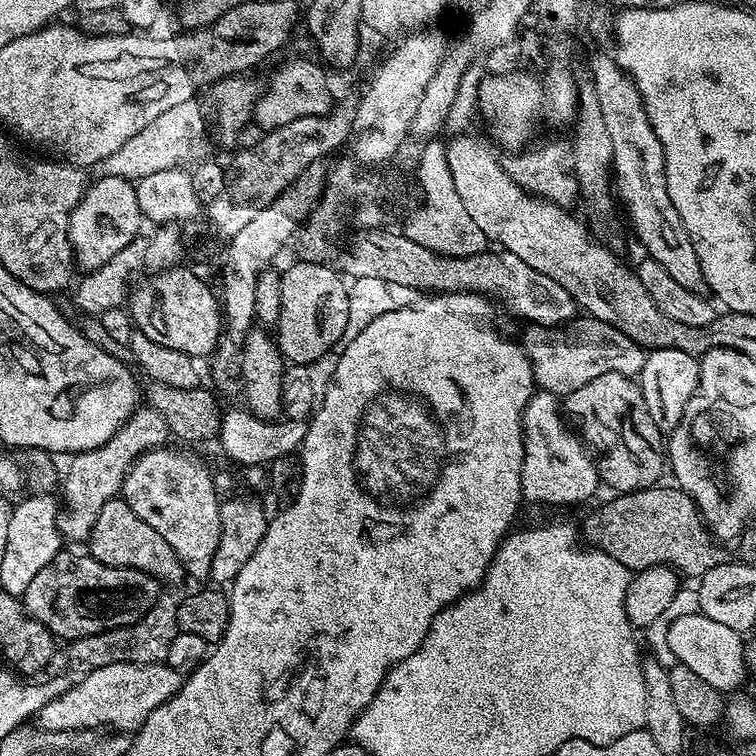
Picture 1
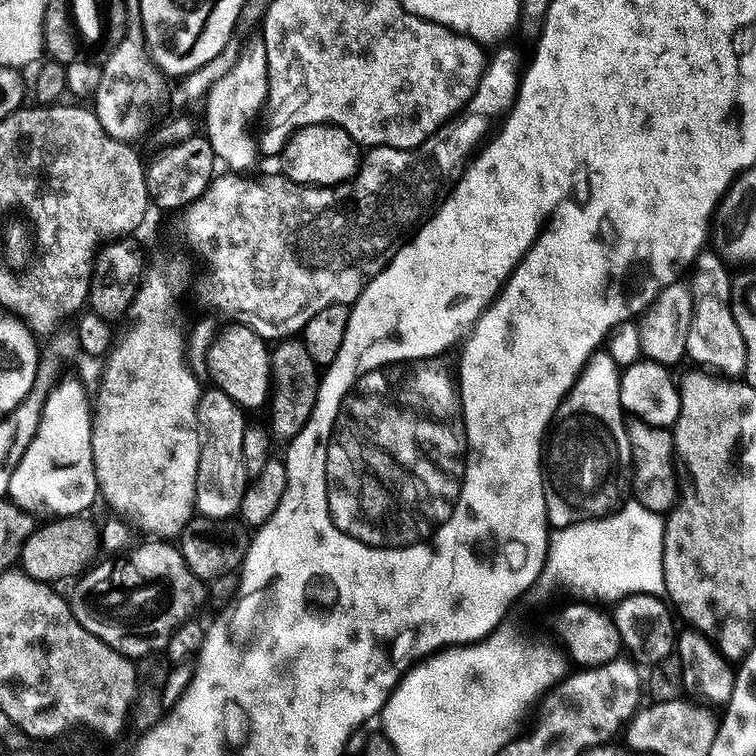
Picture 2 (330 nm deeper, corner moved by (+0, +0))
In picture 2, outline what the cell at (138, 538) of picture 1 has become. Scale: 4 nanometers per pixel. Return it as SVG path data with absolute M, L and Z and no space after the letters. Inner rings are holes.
M87 515L62 516L51 522L44 522L30 534L20 551L19 567L27 576L45 582L68 580L76 576L102 548L102 532L88 521Z

